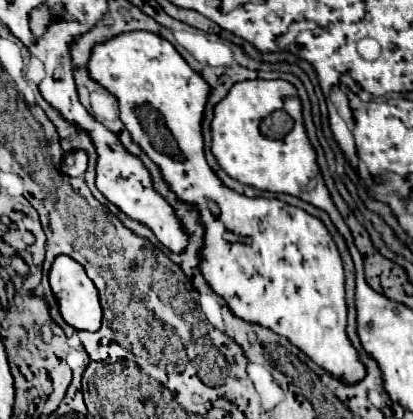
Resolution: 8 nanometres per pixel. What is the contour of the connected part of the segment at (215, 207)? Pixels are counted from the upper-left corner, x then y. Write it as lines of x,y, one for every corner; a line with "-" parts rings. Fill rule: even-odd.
131,31
113,37
107,43
95,45
89,61
89,73
119,101
121,121
143,151
161,167
171,189
185,203
195,203
205,225
205,245
201,249
201,271
217,295
221,295
229,309
249,321
269,327
277,335
289,339
311,361
315,361
329,375
341,379
345,385
355,385
365,379
367,369
359,361
359,353
347,337
347,303
345,303
345,275
339,249
321,219
307,211
283,203
279,199
249,199
225,187
205,161
203,143
203,113
209,99
209,83
189,67
179,51
161,35
149,31
-
227,233
247,239
227,239

